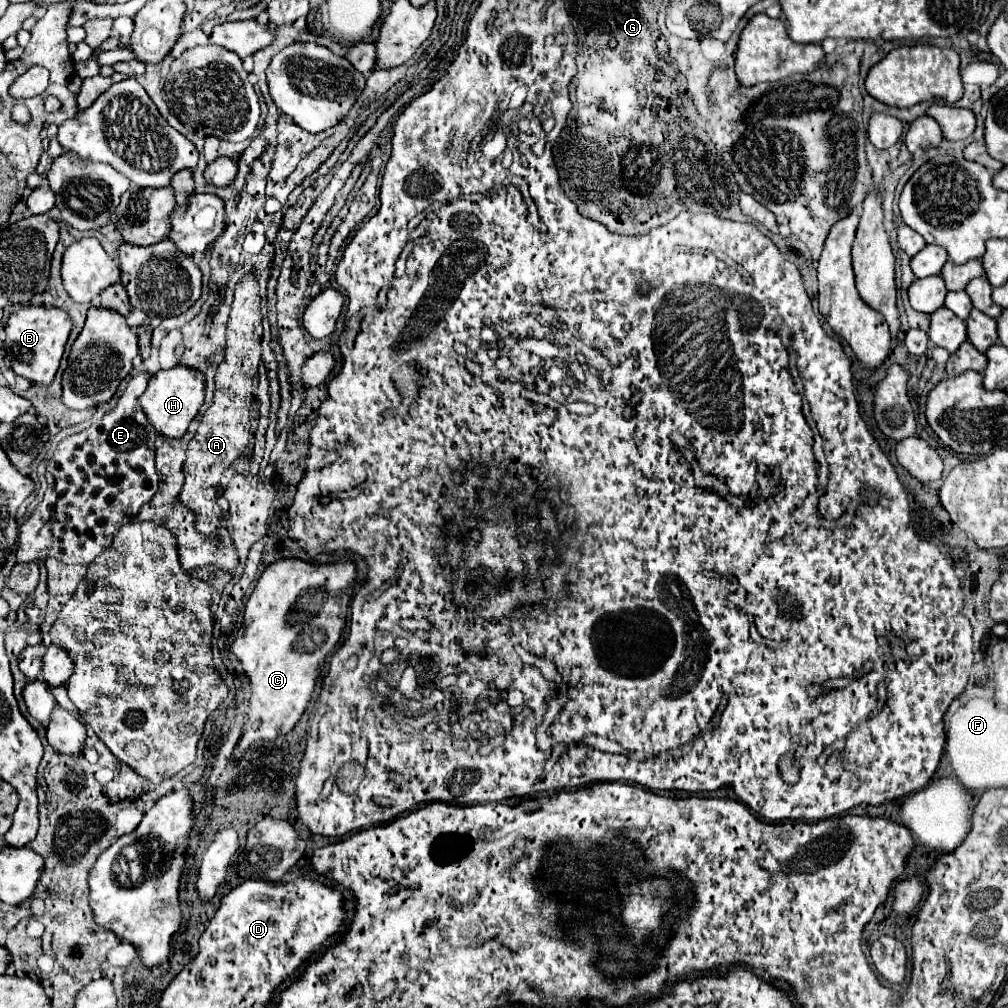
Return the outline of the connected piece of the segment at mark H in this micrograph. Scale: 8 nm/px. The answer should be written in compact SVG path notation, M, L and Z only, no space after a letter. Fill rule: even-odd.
M178 365L168 371L158 371L152 381L148 383L146 393L140 397L140 405L148 417L148 421L158 429L160 435L166 435L170 439L184 437L188 431L188 425L198 415L202 403L206 397L206 385L204 385L204 373L190 369L186 365Z

